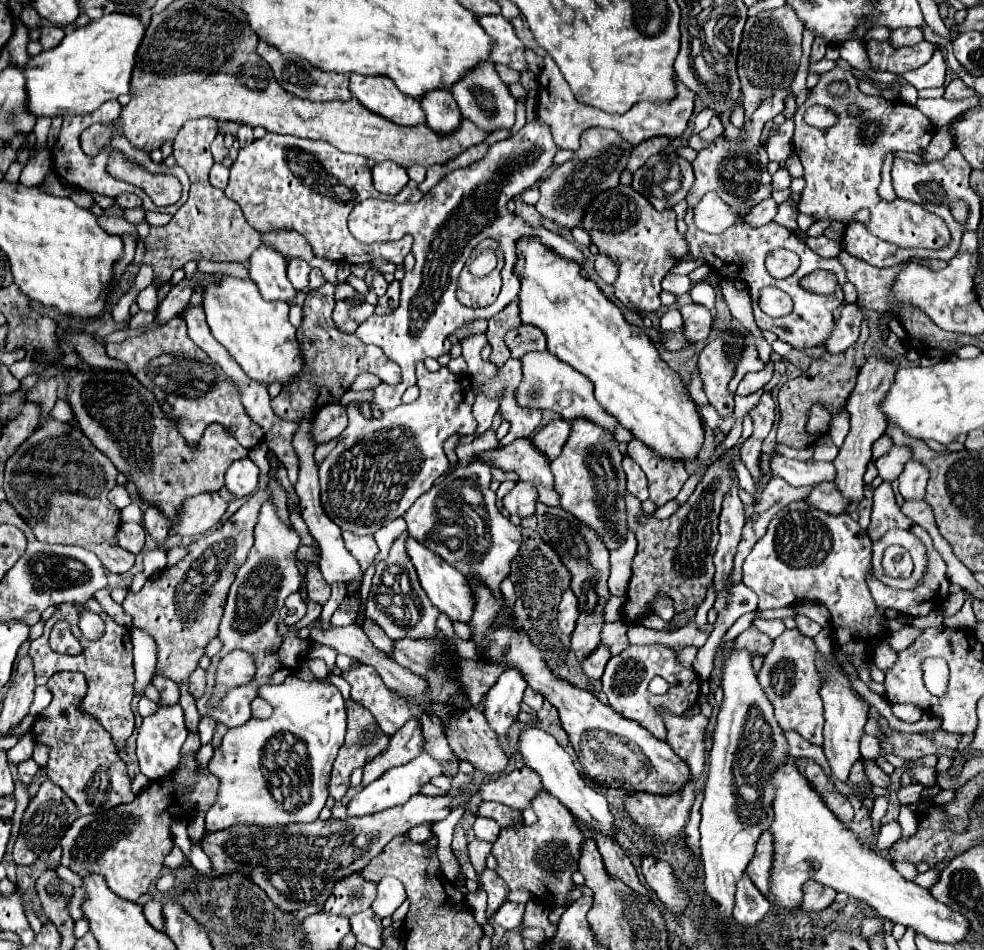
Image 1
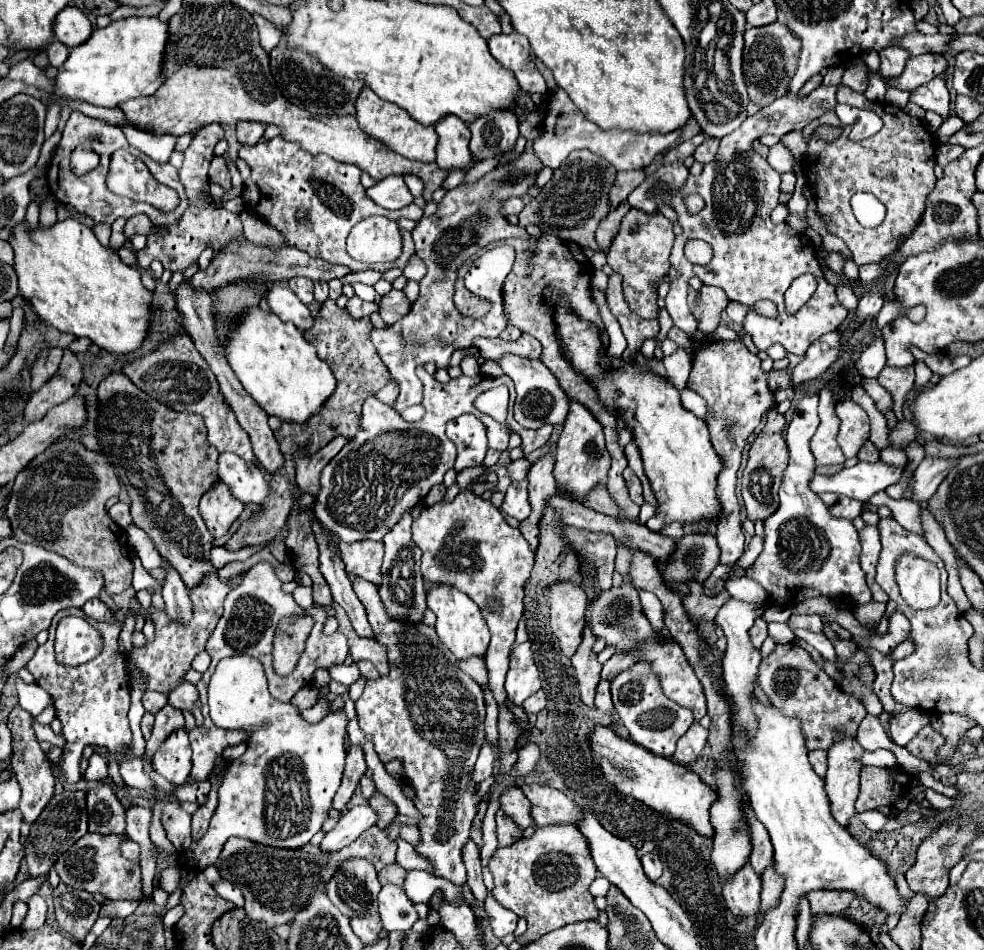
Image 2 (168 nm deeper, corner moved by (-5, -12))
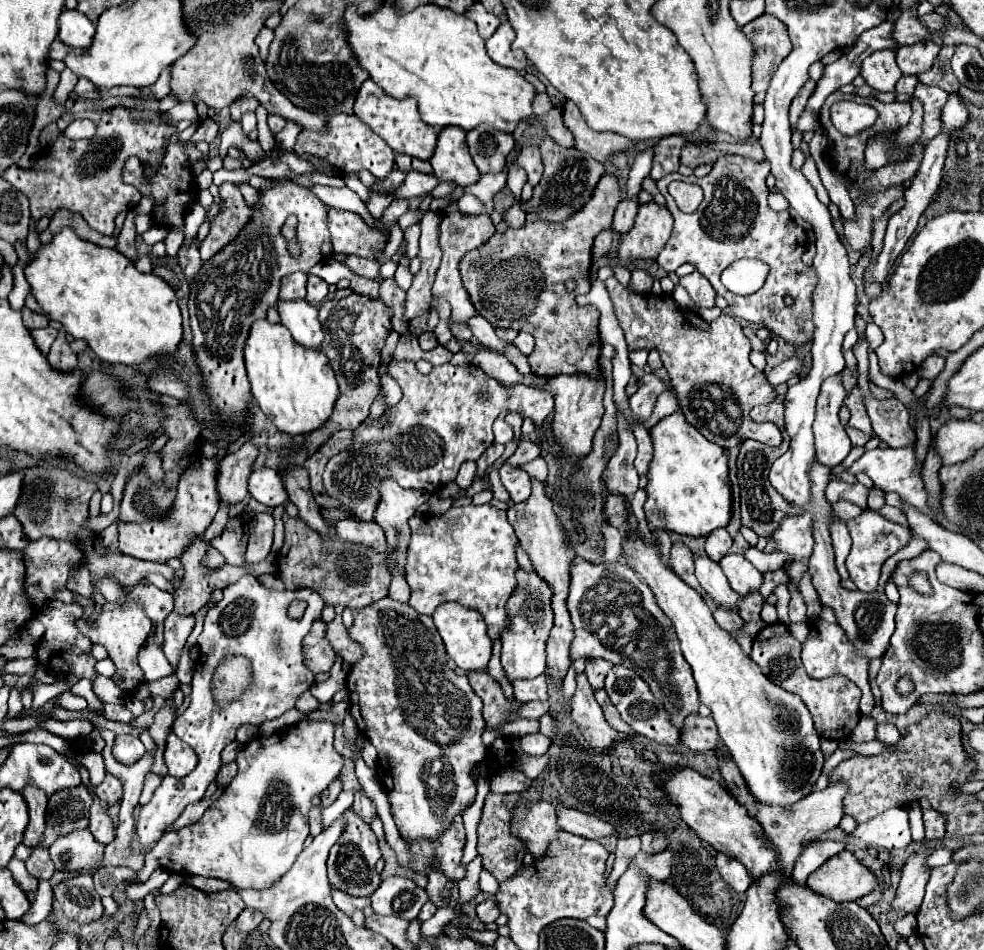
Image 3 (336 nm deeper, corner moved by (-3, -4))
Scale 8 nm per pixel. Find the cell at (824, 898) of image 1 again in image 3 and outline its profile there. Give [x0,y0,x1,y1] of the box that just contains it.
[806,850,878,902]

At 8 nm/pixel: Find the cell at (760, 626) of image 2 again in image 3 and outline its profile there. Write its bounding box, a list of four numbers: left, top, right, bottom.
[740,592,764,622]

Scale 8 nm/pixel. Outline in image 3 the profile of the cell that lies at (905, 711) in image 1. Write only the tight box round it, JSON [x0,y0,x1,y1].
[878,724,900,744]

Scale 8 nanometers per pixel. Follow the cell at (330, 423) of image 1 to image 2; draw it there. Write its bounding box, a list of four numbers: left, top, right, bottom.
[296,438,348,496]

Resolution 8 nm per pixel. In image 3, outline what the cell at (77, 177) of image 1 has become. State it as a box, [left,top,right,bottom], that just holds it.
[2,98,176,234]

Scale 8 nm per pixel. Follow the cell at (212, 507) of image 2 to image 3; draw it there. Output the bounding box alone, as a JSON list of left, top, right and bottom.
[216,442,258,506]

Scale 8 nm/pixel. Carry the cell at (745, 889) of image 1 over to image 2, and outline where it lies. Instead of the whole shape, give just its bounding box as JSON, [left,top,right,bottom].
[722,864,760,916]

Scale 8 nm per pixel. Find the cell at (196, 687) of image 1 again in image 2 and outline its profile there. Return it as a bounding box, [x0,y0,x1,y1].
[168,682,198,710]

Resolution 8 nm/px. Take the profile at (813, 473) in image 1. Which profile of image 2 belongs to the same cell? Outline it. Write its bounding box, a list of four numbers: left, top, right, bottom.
[812,460,904,502]

